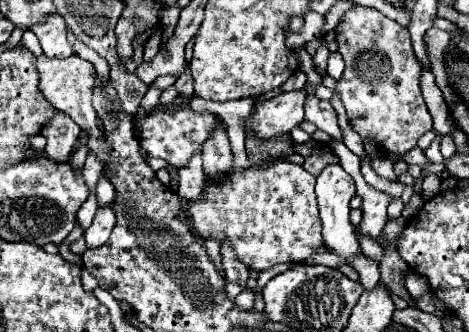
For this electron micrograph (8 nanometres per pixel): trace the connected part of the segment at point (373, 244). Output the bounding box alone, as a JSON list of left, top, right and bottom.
[356,230,382,260]

